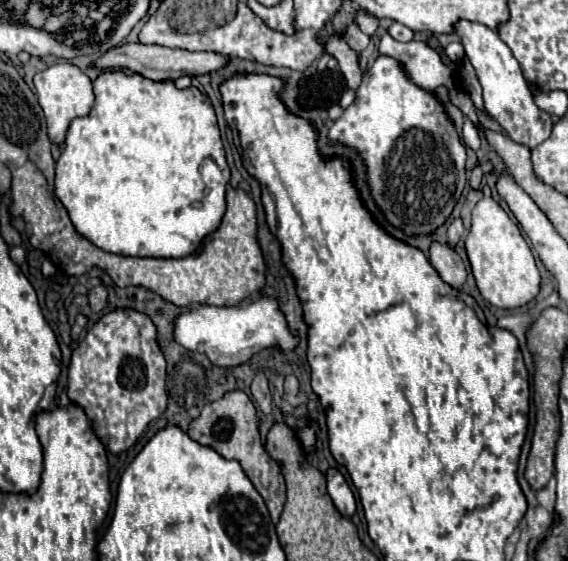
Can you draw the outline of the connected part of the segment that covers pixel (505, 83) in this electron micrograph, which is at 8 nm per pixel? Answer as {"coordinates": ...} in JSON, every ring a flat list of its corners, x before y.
{"coordinates":[[460,22,456,26,456,34,462,38,462,46,466,50,466,58,476,70,476,76,484,90,484,108,486,112,502,126,502,130,518,144,524,144,528,148,536,148,540,142,544,142,552,132,552,118,540,110,530,94,528,82,512,56,510,48,500,40,500,36,482,26,482,24,470,24]]}

